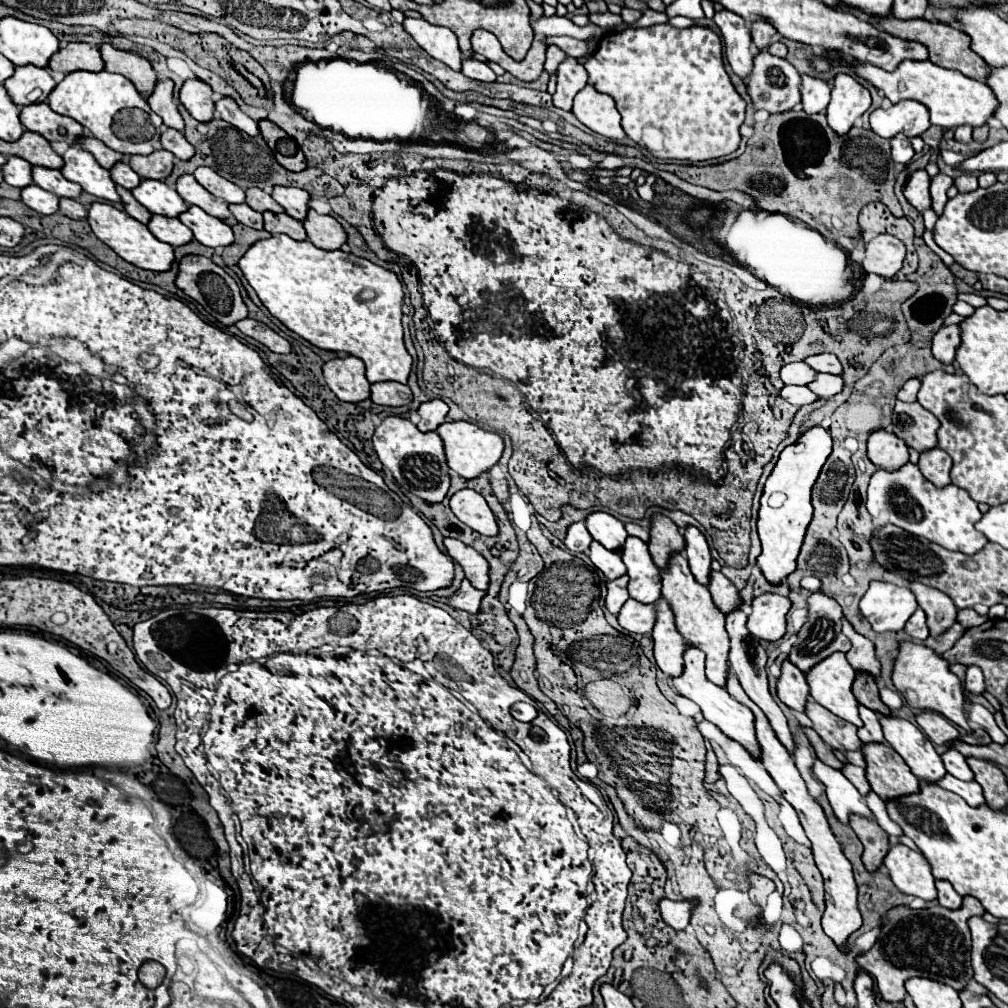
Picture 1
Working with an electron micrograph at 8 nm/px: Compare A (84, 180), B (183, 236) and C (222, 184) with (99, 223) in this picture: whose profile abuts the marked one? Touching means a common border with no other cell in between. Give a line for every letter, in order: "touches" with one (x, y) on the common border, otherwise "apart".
A: touches (111, 202)
B: touches (157, 237)
C: apart

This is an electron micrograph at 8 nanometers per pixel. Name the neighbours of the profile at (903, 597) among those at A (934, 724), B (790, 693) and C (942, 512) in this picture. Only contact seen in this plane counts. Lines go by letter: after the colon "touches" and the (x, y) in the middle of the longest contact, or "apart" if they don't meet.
A: apart
B: apart
C: apart

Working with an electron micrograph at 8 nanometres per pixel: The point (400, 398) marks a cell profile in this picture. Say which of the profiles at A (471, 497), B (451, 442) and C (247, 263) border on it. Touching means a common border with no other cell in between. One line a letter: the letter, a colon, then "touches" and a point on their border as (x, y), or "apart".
A: apart
B: apart
C: touches (389, 380)

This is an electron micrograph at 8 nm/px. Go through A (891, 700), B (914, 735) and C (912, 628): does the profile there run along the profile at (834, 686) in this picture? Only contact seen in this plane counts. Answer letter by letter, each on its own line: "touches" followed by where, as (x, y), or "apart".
A: apart
B: apart
C: apart

